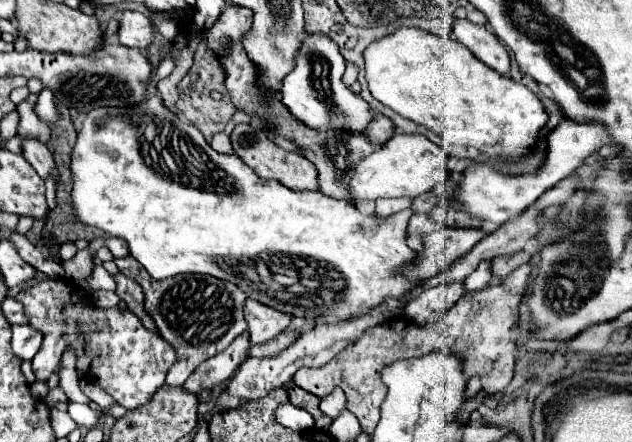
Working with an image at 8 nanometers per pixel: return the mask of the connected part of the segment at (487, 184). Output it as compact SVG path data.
M564 118L556 130L552 130L548 134L548 154L546 154L546 162L540 166L540 170L536 174L530 176L504 176L496 170L490 170L484 164L472 164L460 182L460 188L456 190L456 200L460 204L464 204L464 212L490 220L498 226L506 224L512 218L518 218L528 206L532 206L542 192L546 192L548 188L556 186L560 180L572 176L582 162L596 152L600 146L608 144L608 134L606 128L602 128L602 124L598 122L590 122L590 124L578 124L574 120Z

